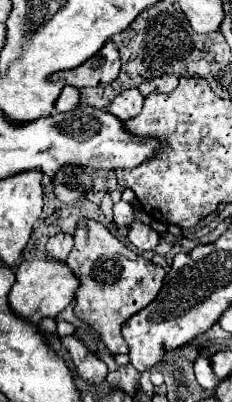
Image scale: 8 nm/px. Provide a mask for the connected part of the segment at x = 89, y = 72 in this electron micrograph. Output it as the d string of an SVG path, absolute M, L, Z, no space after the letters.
M108 41L86 63L70 71L60 71L54 75L54 79L66 79L68 85L84 89L84 87L98 87L98 85L112 83L118 77L118 71L120 71L118 47L112 41Z

